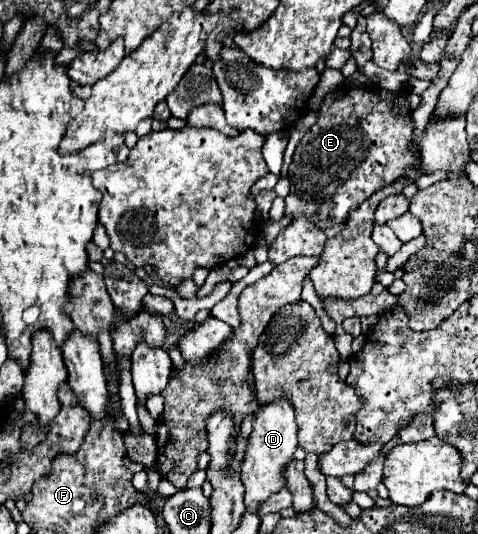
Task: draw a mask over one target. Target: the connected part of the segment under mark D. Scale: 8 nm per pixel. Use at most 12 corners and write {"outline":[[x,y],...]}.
{"outline":[[294,410],[256,412],[242,462],[250,512],[286,486],[298,448]]}

